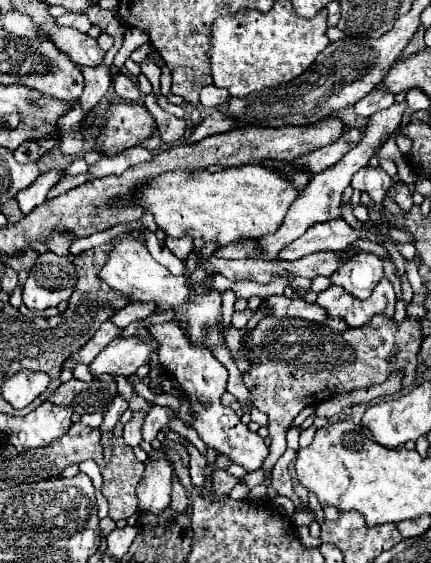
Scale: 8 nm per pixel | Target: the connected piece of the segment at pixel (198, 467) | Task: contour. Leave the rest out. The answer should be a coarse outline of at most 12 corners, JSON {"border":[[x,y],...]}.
{"border":[[180,443],[190,454],[190,478],[194,486],[204,484],[208,458],[192,444]]}

